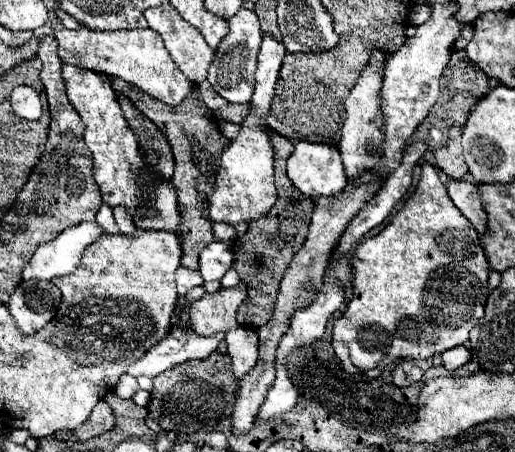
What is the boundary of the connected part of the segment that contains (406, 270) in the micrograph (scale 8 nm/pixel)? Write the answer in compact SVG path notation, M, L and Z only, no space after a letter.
M430 163L422 165L422 177L418 181L418 187L410 195L410 199L404 203L402 211L398 211L392 217L392 221L384 227L384 231L380 231L376 237L370 237L364 243L360 243L350 253L348 259L350 259L350 267L352 267L352 293L354 293L354 297L346 305L346 311L336 319L334 329L332 329L332 351L334 351L334 357L344 371L362 371L362 373L366 373L368 379L374 379L384 371L386 365L390 365L398 359L428 359L428 357L440 355L452 347L464 345L468 341L470 329L478 323L480 317L484 317L484 303L488 297L488 261L484 257L482 241L478 239L478 233L472 227L472 223L468 223L468 219L464 219L464 215L460 215L460 209L456 209L456 205L448 197L446 187L438 177L438 171Z

